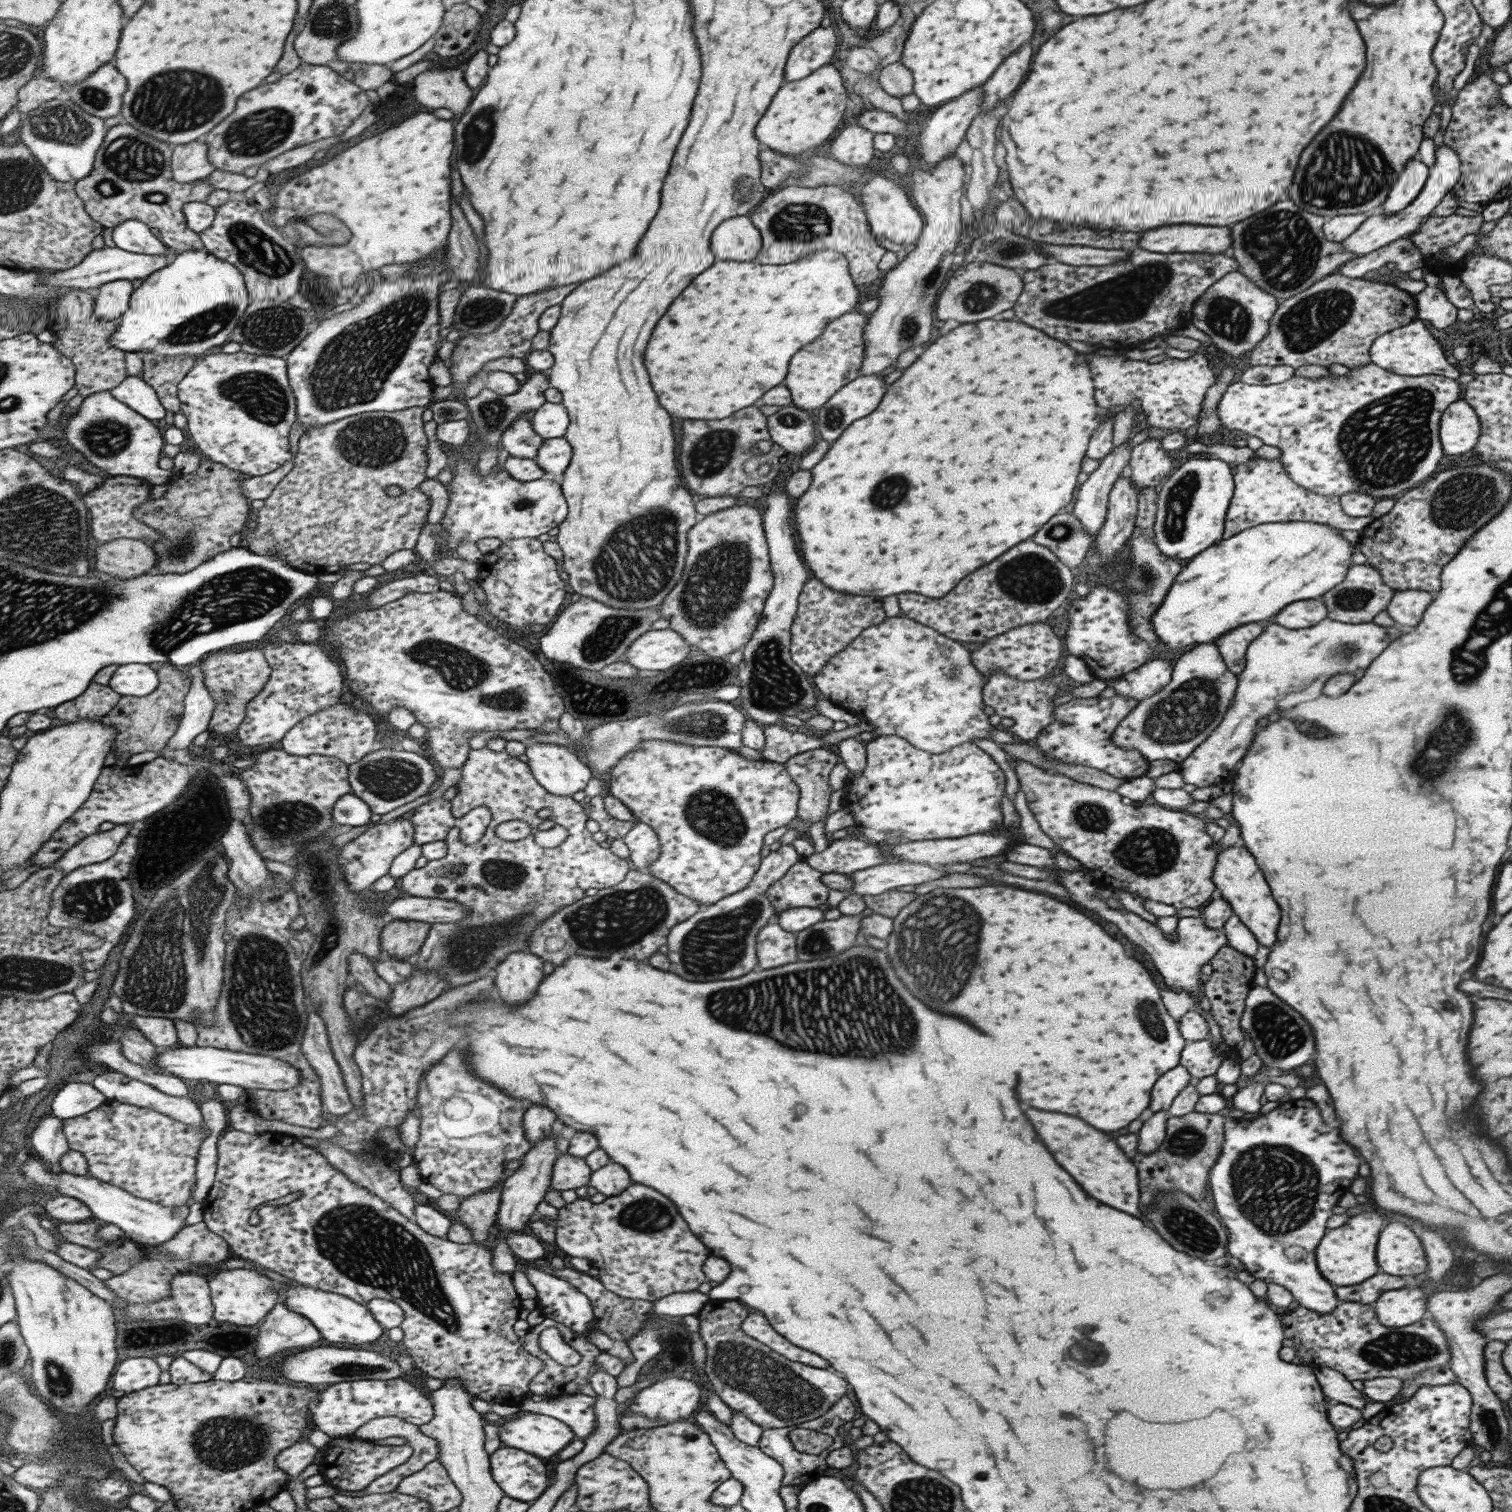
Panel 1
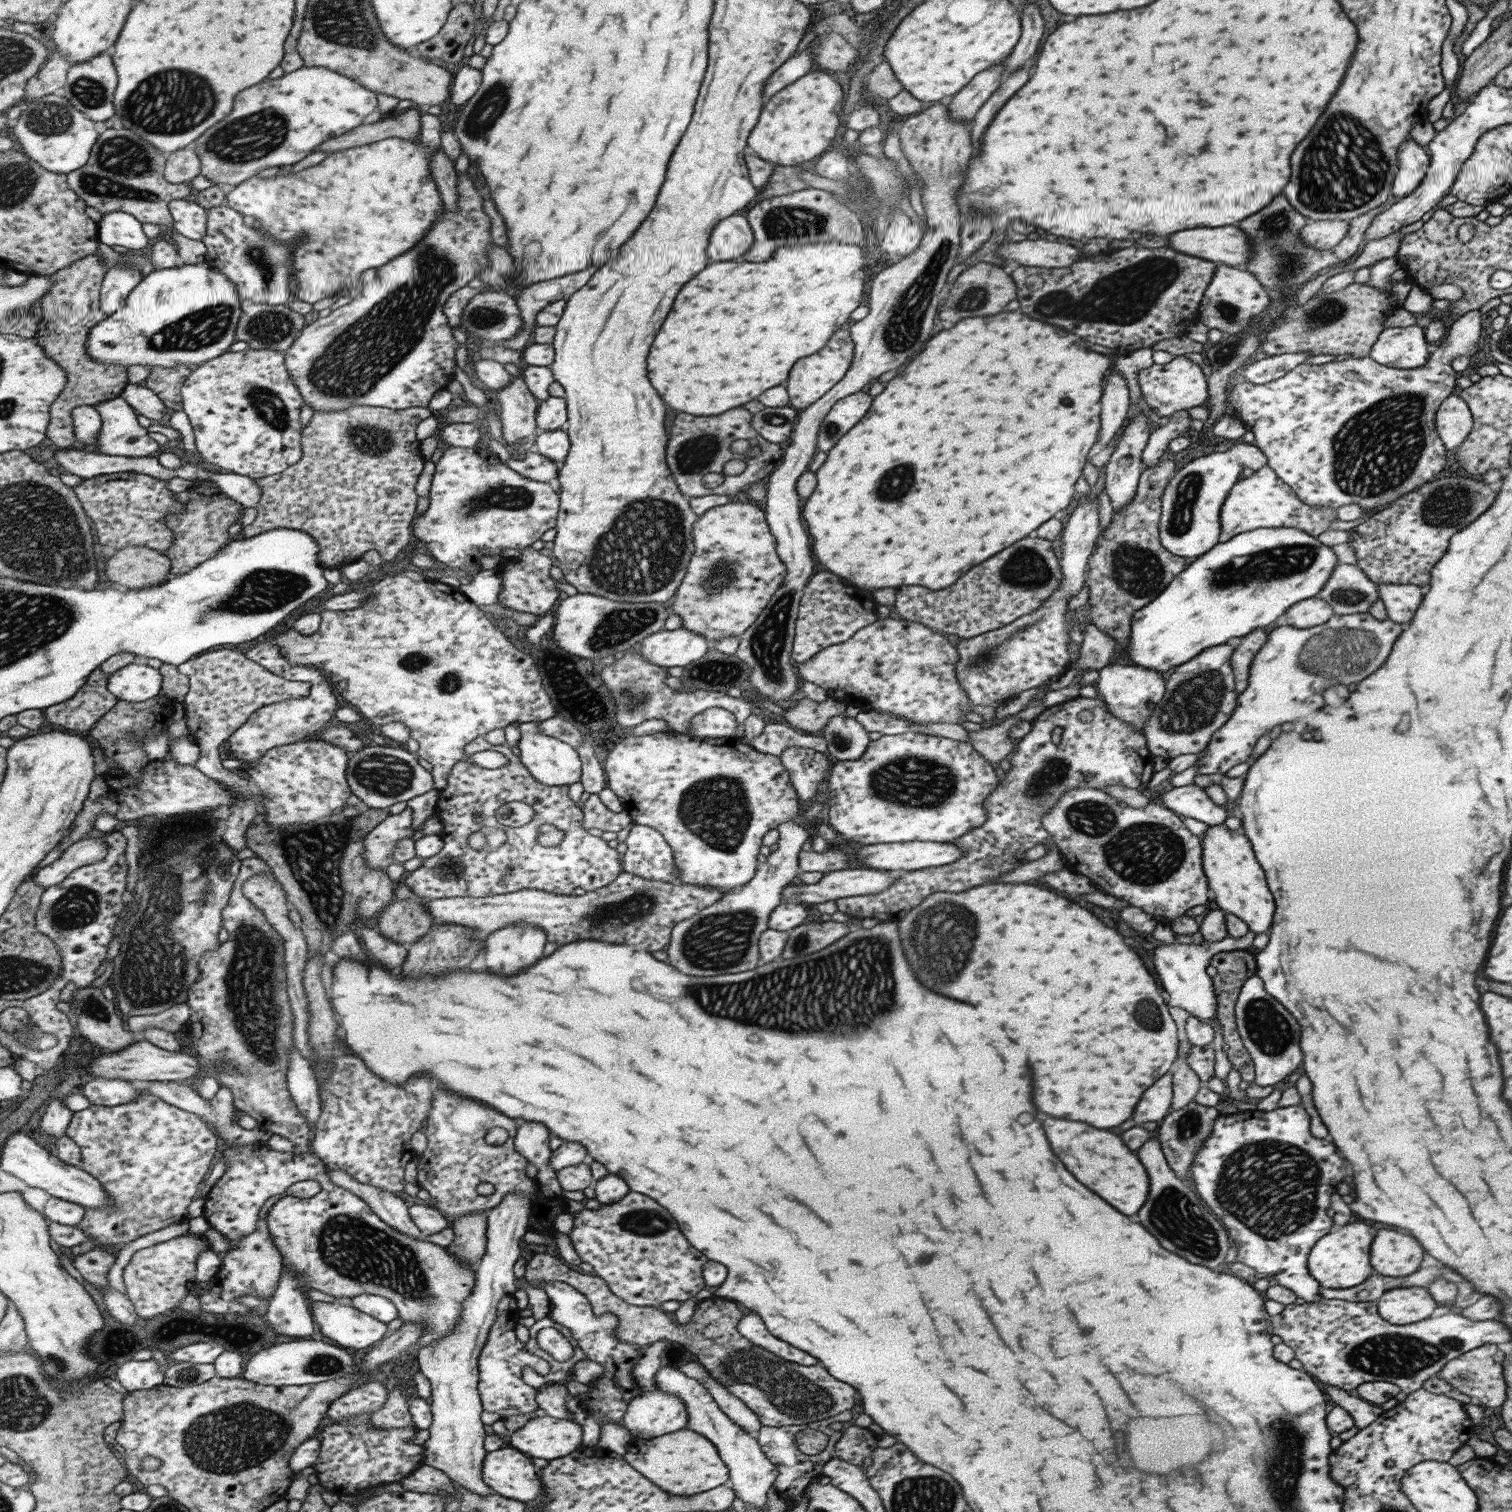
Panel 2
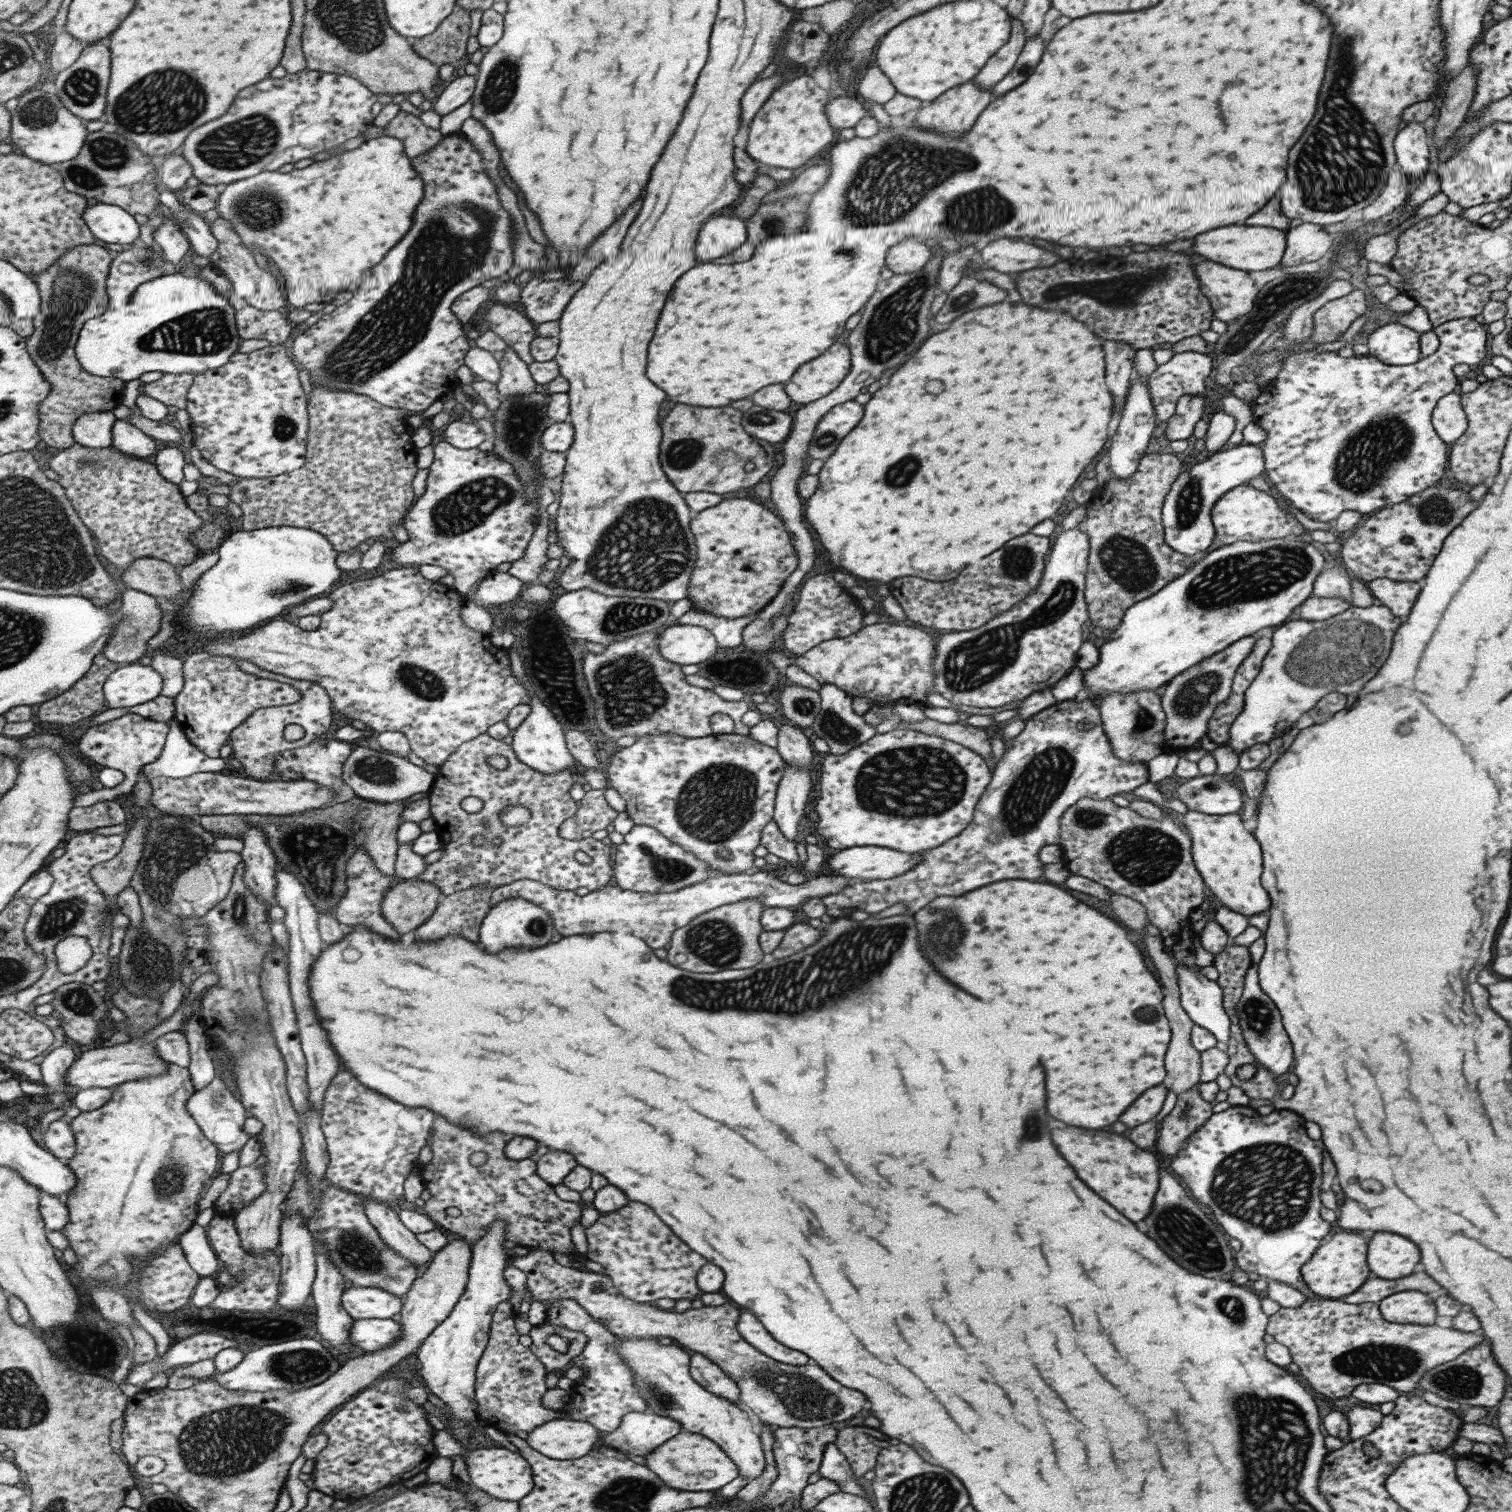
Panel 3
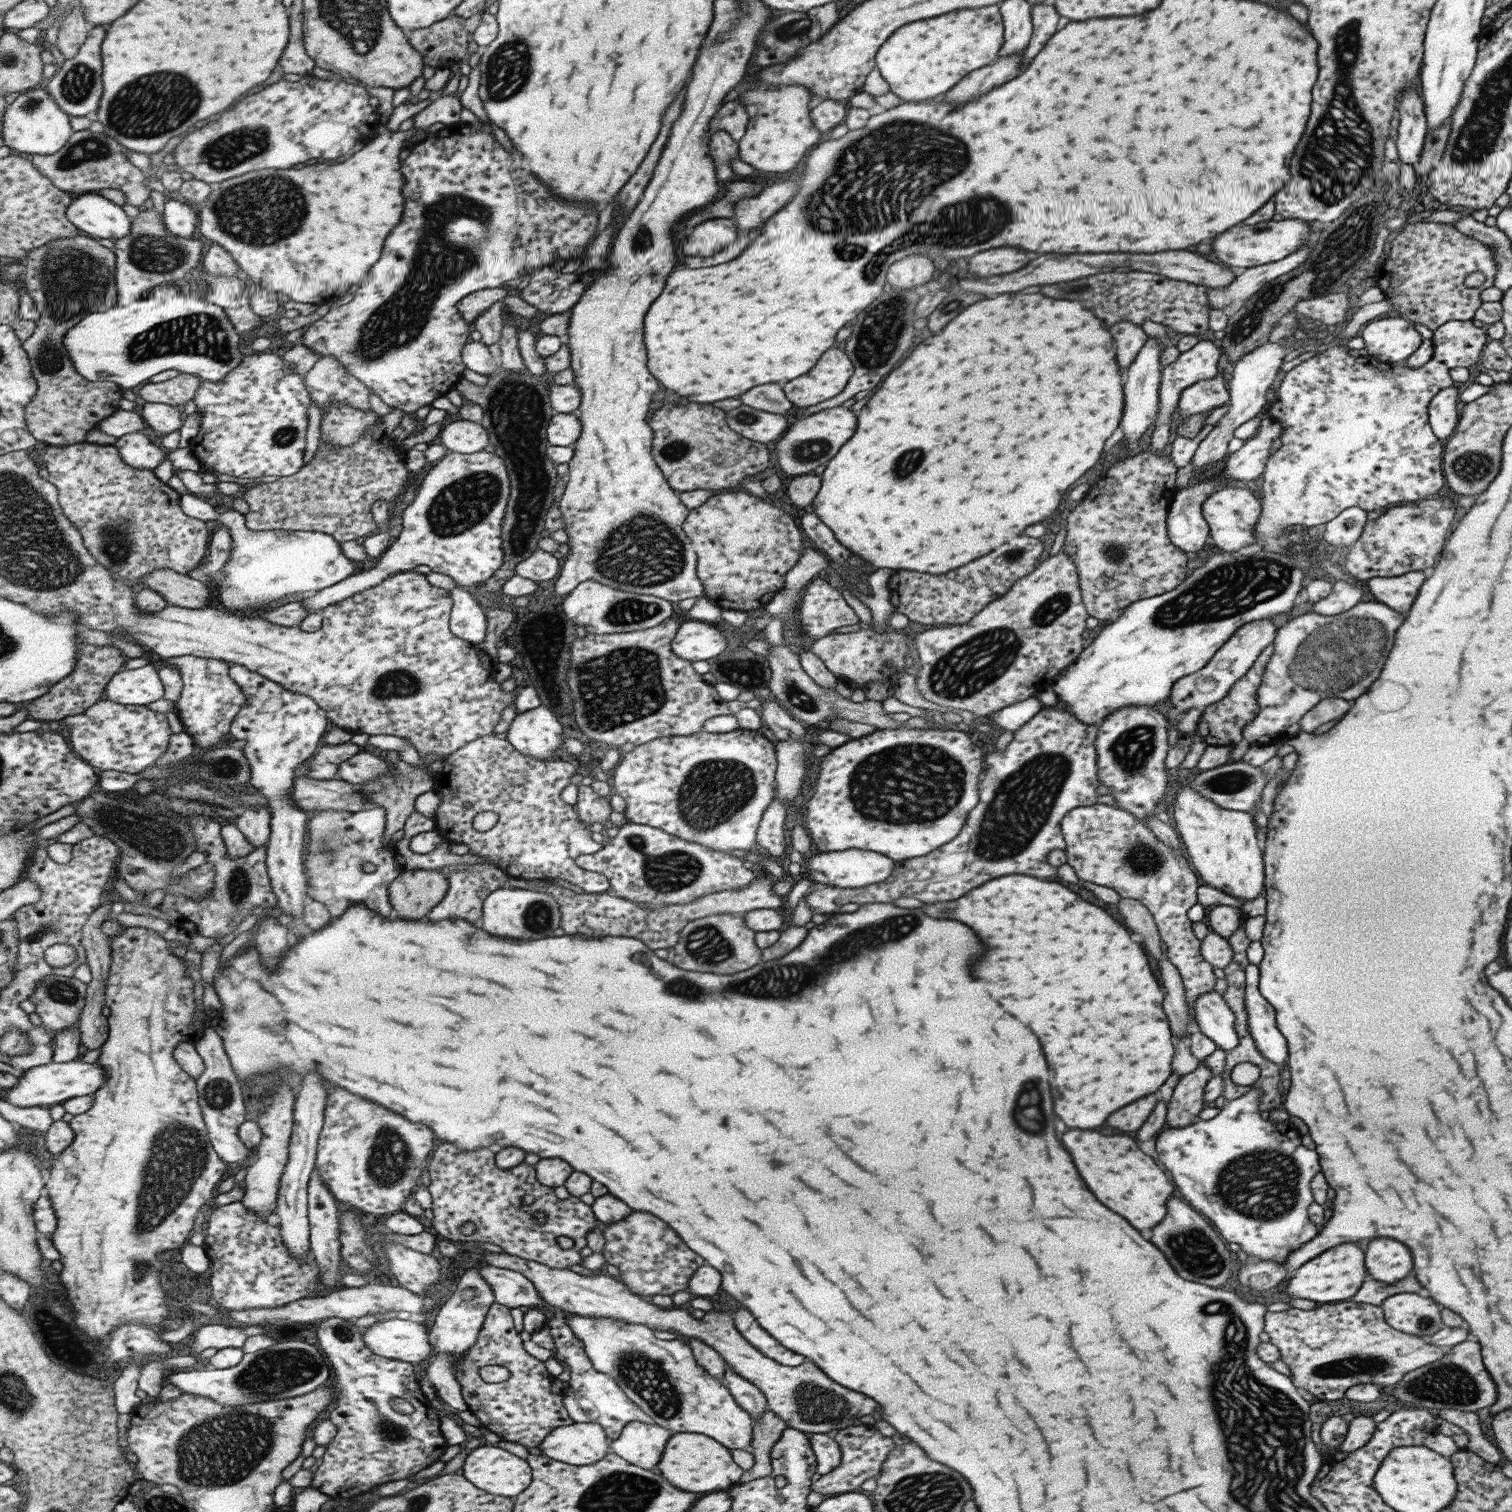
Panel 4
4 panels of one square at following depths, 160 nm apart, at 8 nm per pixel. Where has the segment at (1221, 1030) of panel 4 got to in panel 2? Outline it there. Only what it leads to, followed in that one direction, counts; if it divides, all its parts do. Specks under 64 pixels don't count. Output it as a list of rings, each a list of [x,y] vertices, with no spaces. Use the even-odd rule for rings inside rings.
[[[1247,931],[1240,939],[1229,936],[1217,942],[1207,942],[1203,939],[1201,945],[1170,943],[1154,949],[1153,968],[1159,977],[1163,990],[1169,994],[1169,1006],[1179,1007],[1190,1016],[1196,1016],[1199,1021],[1216,1021],[1215,994],[1212,978],[1205,973],[1205,967],[1211,964],[1215,953],[1230,950],[1248,950],[1252,947],[1254,934]]]

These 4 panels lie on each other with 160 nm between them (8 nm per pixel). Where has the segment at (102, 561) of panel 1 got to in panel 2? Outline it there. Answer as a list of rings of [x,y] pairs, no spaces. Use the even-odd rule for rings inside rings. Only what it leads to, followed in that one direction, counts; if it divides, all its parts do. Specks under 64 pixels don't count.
[[[145,546],[116,551],[106,561],[106,576],[126,589],[145,589],[169,581],[172,562],[165,554]]]

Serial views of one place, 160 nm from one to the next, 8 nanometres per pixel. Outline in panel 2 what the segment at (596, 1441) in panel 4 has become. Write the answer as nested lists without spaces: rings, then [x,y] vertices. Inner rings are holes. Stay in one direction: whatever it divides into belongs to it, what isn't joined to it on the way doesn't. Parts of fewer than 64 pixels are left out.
[[[535,1416],[512,1433],[510,1442],[528,1456],[553,1461],[581,1446],[581,1426],[571,1419]]]

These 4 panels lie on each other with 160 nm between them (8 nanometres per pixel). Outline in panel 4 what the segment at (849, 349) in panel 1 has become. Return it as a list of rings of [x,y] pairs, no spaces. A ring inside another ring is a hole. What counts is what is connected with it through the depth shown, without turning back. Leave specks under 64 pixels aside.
[[[829,348],[807,374],[787,382],[783,392],[793,406],[813,406],[837,396],[853,374],[853,369],[845,351]]]

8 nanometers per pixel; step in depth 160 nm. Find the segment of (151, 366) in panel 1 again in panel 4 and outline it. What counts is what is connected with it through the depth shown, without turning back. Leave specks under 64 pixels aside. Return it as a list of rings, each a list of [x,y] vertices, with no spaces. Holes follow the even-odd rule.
[[[182,372],[165,382],[143,385],[138,390],[139,399],[143,403],[160,402],[181,407],[196,397],[202,383],[203,379],[200,376]]]

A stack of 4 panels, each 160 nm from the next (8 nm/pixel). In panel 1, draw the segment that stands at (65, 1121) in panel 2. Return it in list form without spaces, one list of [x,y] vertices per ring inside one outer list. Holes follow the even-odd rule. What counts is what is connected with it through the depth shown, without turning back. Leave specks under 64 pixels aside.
[[[51,1114],[32,1132],[30,1142],[46,1163],[59,1163],[62,1156],[70,1149],[68,1138],[63,1132],[64,1121]]]

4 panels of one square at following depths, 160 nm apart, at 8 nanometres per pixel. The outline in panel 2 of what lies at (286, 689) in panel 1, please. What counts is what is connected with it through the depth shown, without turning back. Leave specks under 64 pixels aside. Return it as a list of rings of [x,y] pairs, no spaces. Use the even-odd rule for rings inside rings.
[[[274,639],[250,649],[246,656],[287,680],[308,682],[311,690],[309,696],[305,698],[292,698],[283,703],[270,704],[254,712],[228,740],[230,752],[234,758],[247,762],[259,762],[269,750],[277,746],[311,740],[311,736],[315,736],[321,728],[325,728],[327,722],[335,716],[339,708],[339,698],[335,696],[335,690],[331,688],[332,682],[329,682],[324,672],[306,664],[291,664],[289,659],[281,653],[281,647],[274,642]]]

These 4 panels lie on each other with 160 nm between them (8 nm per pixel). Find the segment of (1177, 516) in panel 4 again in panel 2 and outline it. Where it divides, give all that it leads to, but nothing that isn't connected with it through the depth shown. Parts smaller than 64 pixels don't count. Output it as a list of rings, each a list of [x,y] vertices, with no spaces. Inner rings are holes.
[[[1251,443],[1234,444],[1224,452],[1214,451],[1207,455],[1191,459],[1178,465],[1173,478],[1166,484],[1163,494],[1160,496],[1160,518],[1158,520],[1159,544],[1170,554],[1175,556],[1199,557],[1215,544],[1219,543],[1220,525],[1219,511],[1222,502],[1225,500],[1229,489],[1241,478],[1243,468],[1257,470],[1266,464],[1265,455],[1255,445]]]

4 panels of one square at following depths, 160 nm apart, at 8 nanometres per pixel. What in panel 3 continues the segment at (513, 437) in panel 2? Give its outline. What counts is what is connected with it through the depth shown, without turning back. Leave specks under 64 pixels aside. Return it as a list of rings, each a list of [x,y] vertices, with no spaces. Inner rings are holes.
[[[507,349],[500,360],[501,380],[496,384],[501,397],[513,398],[515,395],[529,394],[535,390],[536,382],[531,378],[528,364],[525,364],[514,349]]]

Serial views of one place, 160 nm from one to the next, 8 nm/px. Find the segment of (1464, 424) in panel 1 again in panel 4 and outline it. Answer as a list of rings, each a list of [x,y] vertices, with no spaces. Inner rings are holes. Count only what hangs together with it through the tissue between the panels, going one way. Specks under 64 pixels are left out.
[[[1454,387],[1441,389],[1431,397],[1427,407],[1427,420],[1432,433],[1441,441],[1456,427],[1460,403]]]

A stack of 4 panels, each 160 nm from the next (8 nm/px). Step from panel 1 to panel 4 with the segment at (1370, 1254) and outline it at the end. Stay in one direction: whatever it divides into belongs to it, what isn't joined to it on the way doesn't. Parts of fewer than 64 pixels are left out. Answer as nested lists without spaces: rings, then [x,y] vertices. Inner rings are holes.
[[[1339,1244],[1335,1248],[1328,1248],[1325,1254],[1314,1256],[1294,1272],[1285,1287],[1289,1298],[1304,1298],[1316,1303],[1345,1301],[1357,1292],[1365,1280],[1363,1252],[1355,1244]]]

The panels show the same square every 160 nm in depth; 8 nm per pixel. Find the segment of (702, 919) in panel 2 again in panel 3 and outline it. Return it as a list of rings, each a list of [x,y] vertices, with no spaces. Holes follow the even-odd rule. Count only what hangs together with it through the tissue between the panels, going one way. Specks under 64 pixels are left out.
[[[793,765],[782,766],[782,775],[776,786],[772,821],[787,840],[793,841],[797,836],[797,825],[809,798],[809,790],[811,780],[805,769]],[[758,898],[723,904],[692,918],[684,927],[674,930],[666,947],[665,962],[689,972],[714,973],[755,966],[763,952],[758,943],[762,931],[759,917],[763,906]]]

